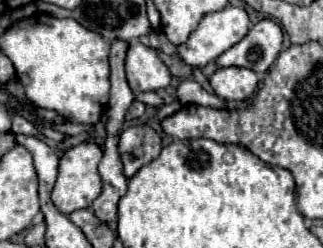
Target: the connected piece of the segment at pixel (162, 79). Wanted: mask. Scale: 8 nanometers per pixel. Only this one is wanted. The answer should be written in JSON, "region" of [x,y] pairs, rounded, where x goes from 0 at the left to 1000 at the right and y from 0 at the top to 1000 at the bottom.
{"region":[[[409,169],[390,218],[390,315],[415,379],[483,371],[526,339],[526,282],[483,202],[440,169]]]}

